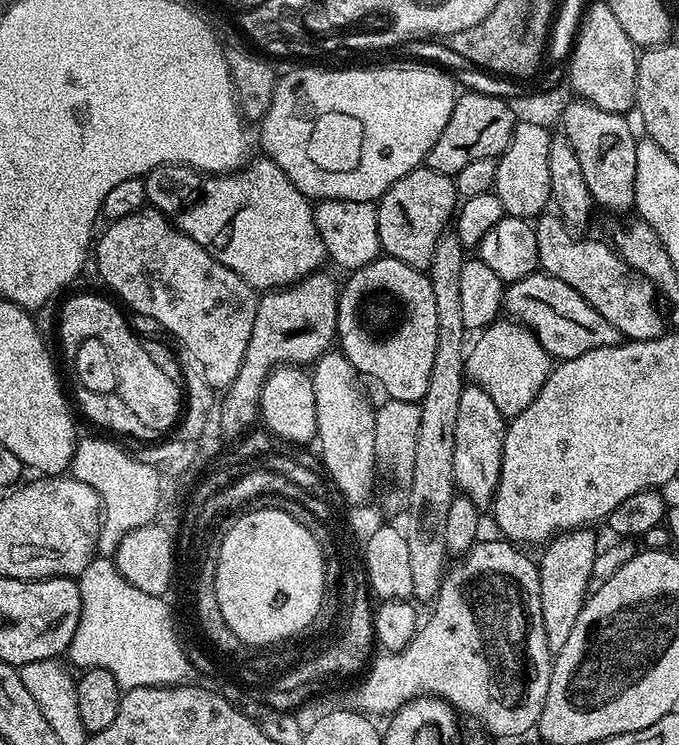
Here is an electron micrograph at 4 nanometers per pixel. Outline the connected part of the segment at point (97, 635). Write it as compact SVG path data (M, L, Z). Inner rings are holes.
M97 555L78 577L82 610L78 630L74 630L74 638L66 653L69 665L77 664L77 669L101 668L114 674L114 682L118 682L121 690L129 688L171 688L183 684L189 679L190 665L180 641L177 625L172 625L172 612L168 609L164 596L145 594L136 586L130 586L126 578L116 568L109 557Z

